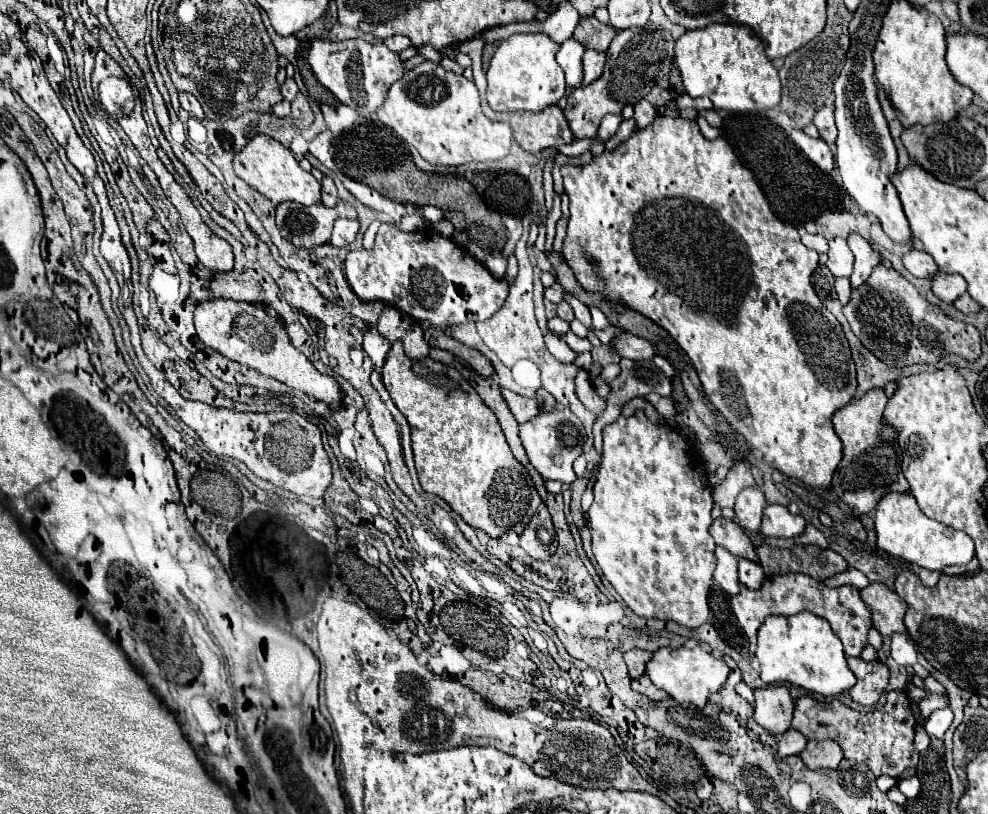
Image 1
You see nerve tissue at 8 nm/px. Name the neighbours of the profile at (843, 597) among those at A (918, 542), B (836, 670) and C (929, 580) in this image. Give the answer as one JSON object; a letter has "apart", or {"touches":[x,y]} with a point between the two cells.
{"A":"apart","B":{"touches":[814,614]},"C":"apart"}

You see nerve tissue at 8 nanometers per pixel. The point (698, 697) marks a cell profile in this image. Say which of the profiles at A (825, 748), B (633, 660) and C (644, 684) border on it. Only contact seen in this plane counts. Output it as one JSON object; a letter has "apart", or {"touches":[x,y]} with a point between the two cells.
{"A":"apart","B":{"touches":[647,662]},"C":{"touches":[657,686]}}

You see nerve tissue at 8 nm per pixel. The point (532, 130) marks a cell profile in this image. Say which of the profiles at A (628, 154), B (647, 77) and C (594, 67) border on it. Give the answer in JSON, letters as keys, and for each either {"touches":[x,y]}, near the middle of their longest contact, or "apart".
{"A":"apart","B":{"touches":[567,123]},"C":"apart"}

